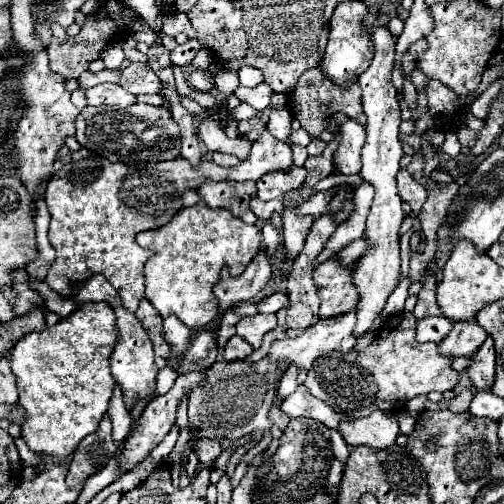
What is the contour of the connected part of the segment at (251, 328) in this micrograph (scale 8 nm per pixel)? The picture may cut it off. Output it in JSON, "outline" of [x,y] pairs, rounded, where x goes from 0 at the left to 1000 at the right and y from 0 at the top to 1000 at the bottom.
{"outline":[[[508,623],[496,631],[480,631],[468,655],[472,655],[472,667],[484,671],[500,690],[512,690],[520,679],[520,667],[536,659],[544,647],[548,647],[548,623]]]}

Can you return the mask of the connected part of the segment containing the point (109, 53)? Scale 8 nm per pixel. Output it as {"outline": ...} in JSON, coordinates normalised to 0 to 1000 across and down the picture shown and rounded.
{"outline":[[[218,87],[210,91],[210,99],[198,107],[198,119],[206,123],[212,137],[234,137],[242,119],[246,119],[246,99],[238,87]]]}

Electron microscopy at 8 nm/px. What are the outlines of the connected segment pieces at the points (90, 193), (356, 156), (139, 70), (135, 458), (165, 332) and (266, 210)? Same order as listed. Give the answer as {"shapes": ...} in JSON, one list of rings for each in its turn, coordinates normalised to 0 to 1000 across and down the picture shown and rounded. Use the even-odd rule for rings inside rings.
{"shapes":[[[[524,254],[524,258],[516,262],[516,270],[512,270],[512,282],[504,282],[504,294],[500,294],[500,302],[496,302],[496,313],[492,313],[488,321],[480,321],[476,329],[468,329],[468,333],[440,333],[440,329],[433,329],[433,325],[425,325],[425,321],[413,321],[413,317],[405,317],[405,321],[397,321],[397,329],[381,333],[365,313],[349,313],[349,317],[341,317],[341,321],[278,321],[278,325],[266,325],[266,329],[250,329],[250,325],[242,325],[242,321],[214,321],[210,313],[194,313],[194,310],[167,310],[167,313],[155,313],[155,317],[139,317],[139,321],[127,329],[127,337],[123,337],[127,349],[119,349],[119,345],[103,349],[103,357],[99,357],[95,369],[91,369],[91,385],[87,385],[95,421],[99,421],[99,429],[103,429],[103,437],[99,437],[99,456],[95,456],[95,472],[99,472],[103,492],[111,496],[111,512],[107,512],[103,528],[99,528],[89,560],[107,577],[115,571],[115,577],[109,577],[115,583],[127,583],[127,579],[131,579],[131,587],[139,587],[139,583],[143,583],[139,563],[147,563],[147,560],[167,560],[167,556],[179,552],[183,544],[206,544],[210,556],[214,556],[230,575],[242,579],[246,611],[274,611],[278,591],[286,591],[286,520],[290,520],[290,512],[302,508],[298,496],[286,496],[286,492],[278,492],[278,488],[270,484],[270,464],[274,464],[274,460],[282,460],[282,456],[306,456],[306,452],[325,448],[329,440],[337,440],[337,433],[361,413],[361,401],[357,401],[361,381],[365,381],[369,373],[381,373],[381,377],[393,373],[393,369],[397,369],[405,357],[413,357],[413,353],[425,357],[425,361],[433,361],[433,357],[476,357],[476,361],[484,361],[484,357],[512,357],[512,353],[520,353],[528,341],[552,341],[552,337],[575,337],[575,290],[563,286],[563,282],[552,282],[552,278],[532,262],[532,254]]],[[[690,234],[675,246],[675,262],[667,270],[671,290],[663,298],[659,321],[663,333],[679,345],[714,345],[714,298],[722,290],[726,258],[718,246]]],[[[262,123],[250,139],[242,139],[238,171],[262,187],[313,187],[317,155],[294,127]]],[[[409,734],[377,738],[377,742],[357,742],[357,746],[349,750],[345,766],[341,766],[329,782],[306,786],[306,790],[294,798],[294,806],[286,810],[282,825],[278,825],[274,837],[270,837],[266,857],[254,865],[250,885],[246,885],[246,897],[242,897],[242,905],[238,905],[242,937],[254,937],[258,929],[266,929],[278,913],[286,913],[286,909],[294,905],[294,897],[298,897],[306,885],[313,885],[313,881],[325,873],[325,865],[341,853],[341,845],[345,845],[345,837],[349,837],[349,813],[353,813],[361,790],[365,790],[365,786],[377,786],[393,766],[405,766],[405,762],[409,762]]],[[[333,627],[321,643],[321,667],[325,675],[341,687],[341,698],[345,698],[345,710],[353,710],[357,702],[369,698],[369,687],[377,679],[377,651],[369,643],[361,643],[353,631],[345,627]]],[[[512,393],[496,397],[496,417],[516,433],[516,437],[532,437],[544,421],[560,421],[560,393],[556,397],[536,397],[536,401],[520,401]]]]}

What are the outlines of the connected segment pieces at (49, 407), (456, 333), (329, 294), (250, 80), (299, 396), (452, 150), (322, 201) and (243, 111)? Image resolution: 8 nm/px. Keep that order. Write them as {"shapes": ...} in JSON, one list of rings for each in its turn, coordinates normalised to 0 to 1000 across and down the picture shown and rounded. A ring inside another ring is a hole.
{"shapes":[[[[171,599],[139,627],[123,631],[107,647],[91,647],[79,659],[60,659],[44,667],[20,694],[20,730],[36,758],[36,802],[52,813],[44,837],[44,869],[63,897],[103,901],[111,909],[135,909],[159,873],[194,849],[198,829],[214,813],[214,794],[222,786],[226,750],[218,742],[218,698],[230,683],[230,627],[210,599]]],[[[901,639],[893,663],[869,683],[869,698],[885,706],[937,706],[964,675],[964,659],[940,639]]],[[[667,508],[651,512],[623,536],[623,560],[635,571],[635,627],[667,627],[710,603],[710,575],[698,560],[706,524],[683,528]]],[[[480,127],[472,139],[472,155],[476,155],[476,167],[484,171],[512,171],[512,163],[520,163],[520,143]]],[[[599,762],[587,770],[583,782],[567,786],[556,802],[556,813],[567,817],[575,829],[591,829],[591,825],[611,825],[623,829],[639,841],[647,841],[651,849],[671,849],[679,825],[667,821],[655,806],[647,806],[639,794],[623,790]]],[[[885,266],[885,278],[881,278],[881,286],[873,290],[873,298],[885,306],[885,310],[893,310],[893,313],[905,313],[909,306],[913,306],[913,282],[909,282],[909,274],[905,274],[905,266]]],[[[659,377],[619,385],[619,393],[611,393],[611,397],[591,413],[591,425],[615,425],[615,429],[631,433],[635,425],[647,421],[647,405],[651,405],[655,393],[659,393]]],[[[476,206],[476,210],[468,212],[460,220],[462,234],[470,238],[500,238],[500,234],[508,234],[508,230],[516,230],[516,222],[508,222],[500,210],[492,210],[492,206]]]]}

